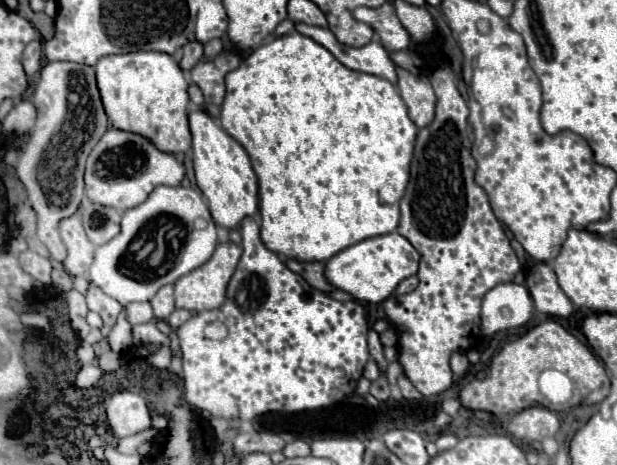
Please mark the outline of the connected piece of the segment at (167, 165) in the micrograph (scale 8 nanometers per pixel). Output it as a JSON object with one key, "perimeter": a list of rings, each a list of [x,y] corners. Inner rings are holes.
{"perimeter":[[[109,128],[87,158],[85,196],[93,204],[111,206],[123,212],[139,206],[139,202],[145,202],[147,194],[151,194],[151,190],[161,184],[179,186],[183,176],[185,166],[173,154],[157,150],[147,138],[139,134]]]}

